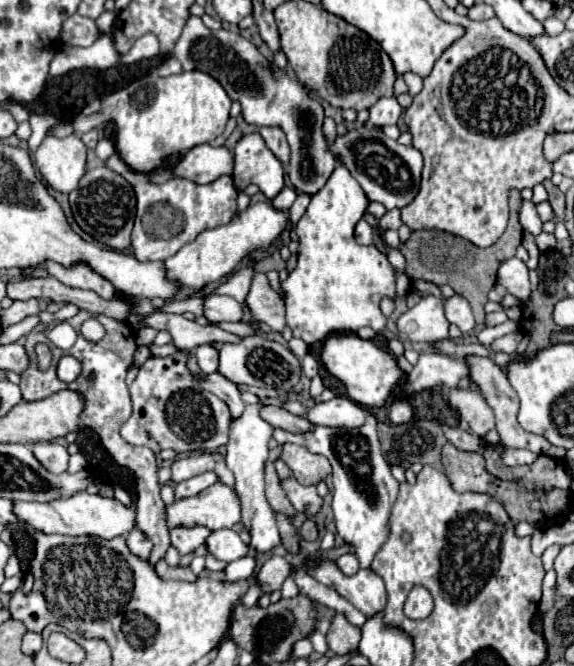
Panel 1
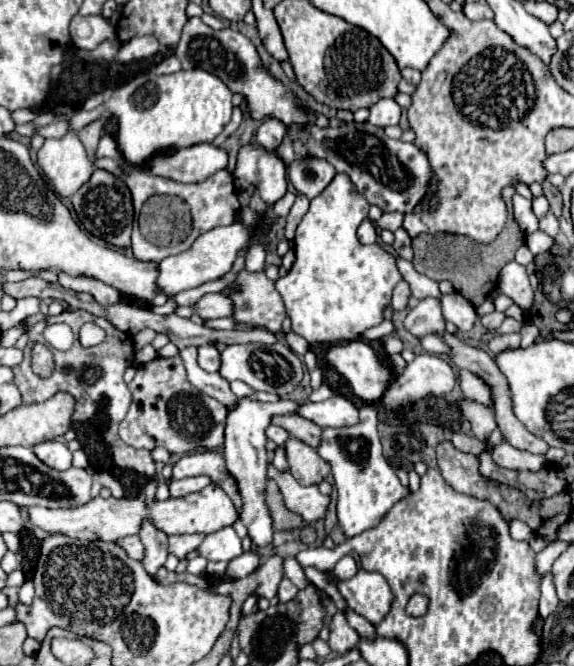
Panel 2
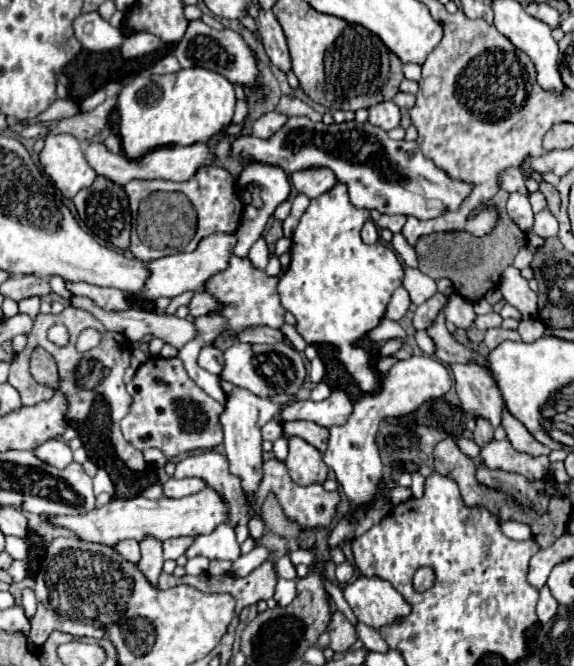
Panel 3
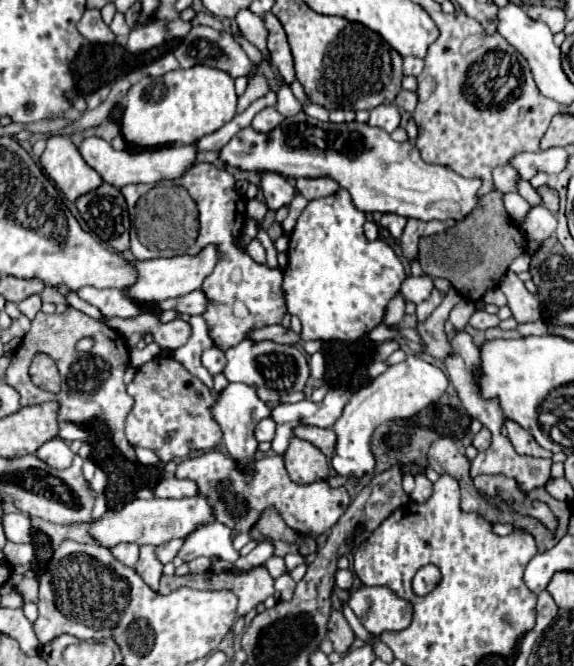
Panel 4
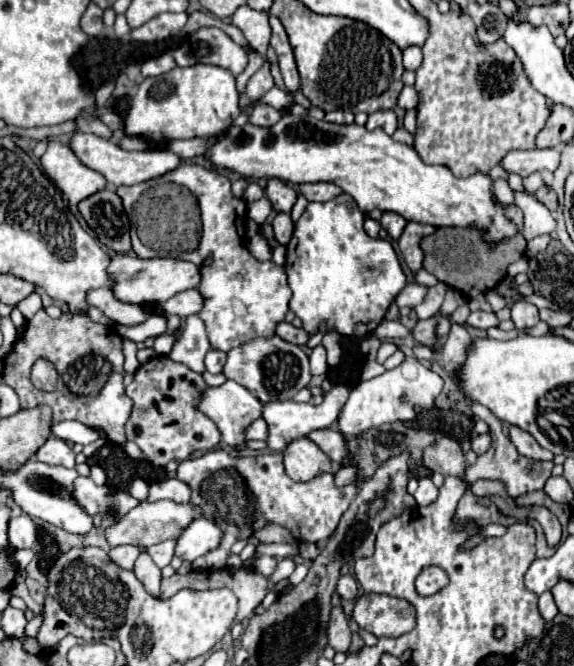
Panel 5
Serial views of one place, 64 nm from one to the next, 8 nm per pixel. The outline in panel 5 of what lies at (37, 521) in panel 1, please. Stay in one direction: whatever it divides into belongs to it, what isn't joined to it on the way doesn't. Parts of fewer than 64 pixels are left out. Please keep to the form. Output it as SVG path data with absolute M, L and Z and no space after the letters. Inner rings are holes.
M160 500L160 502L140 502L140 508L134 508L132 512L128 512L128 516L124 516L124 520L120 520L120 524L112 524L104 530L106 540L110 542L110 546L122 546L122 544L132 544L132 546L152 546L158 542L164 542L168 538L176 538L182 528L188 526L188 520L194 520L196 516L200 516L200 512L196 508L192 508L192 504L172 504L170 500Z

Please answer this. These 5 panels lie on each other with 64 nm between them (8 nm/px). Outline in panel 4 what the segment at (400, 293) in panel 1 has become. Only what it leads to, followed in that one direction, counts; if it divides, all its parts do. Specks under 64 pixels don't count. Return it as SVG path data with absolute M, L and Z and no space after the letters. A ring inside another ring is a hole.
M396 294L396 296L390 300L388 308L386 308L384 324L398 324L398 322L402 320L402 316L404 316L404 306L406 306L406 302L404 302L402 294Z

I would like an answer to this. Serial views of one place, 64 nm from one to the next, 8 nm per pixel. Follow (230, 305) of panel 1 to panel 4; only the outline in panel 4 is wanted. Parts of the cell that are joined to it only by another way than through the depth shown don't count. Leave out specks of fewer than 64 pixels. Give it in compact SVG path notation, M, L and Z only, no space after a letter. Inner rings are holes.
M194 290L190 294L184 294L184 296L178 296L178 298L168 298L158 304L162 310L174 310L178 314L184 314L184 316L194 316L194 314L202 314L204 308L206 308L206 298L204 298L204 292L202 290Z

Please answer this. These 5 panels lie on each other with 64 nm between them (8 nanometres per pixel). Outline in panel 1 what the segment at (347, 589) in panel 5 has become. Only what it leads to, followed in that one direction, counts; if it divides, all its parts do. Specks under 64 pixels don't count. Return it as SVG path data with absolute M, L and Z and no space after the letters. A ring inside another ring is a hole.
M344 554L344 556L340 556L340 558L336 560L336 566L338 566L340 572L346 574L346 576L356 574L358 568L360 568L360 566L358 566L358 560L356 560L354 554Z

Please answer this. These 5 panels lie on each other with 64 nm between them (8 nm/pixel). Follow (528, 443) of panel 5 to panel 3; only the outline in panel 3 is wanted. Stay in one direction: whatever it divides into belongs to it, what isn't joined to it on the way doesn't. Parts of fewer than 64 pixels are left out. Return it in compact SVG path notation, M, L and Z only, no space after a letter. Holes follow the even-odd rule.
M504 410L502 414L502 426L508 434L508 440L512 442L512 446L518 452L530 454L530 456L548 456L550 448L544 448L544 444L540 444L508 410Z

